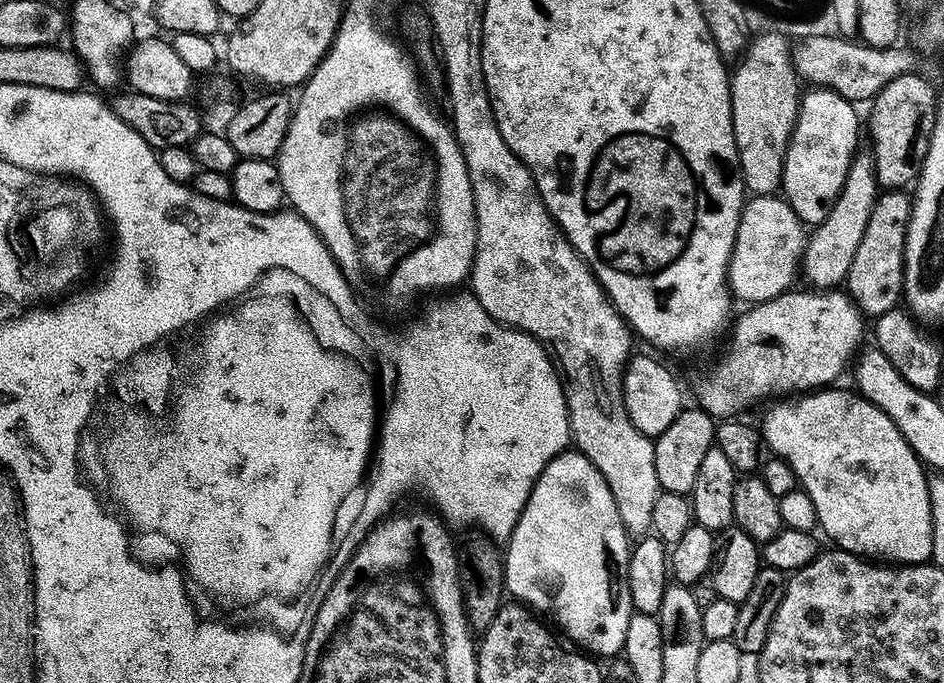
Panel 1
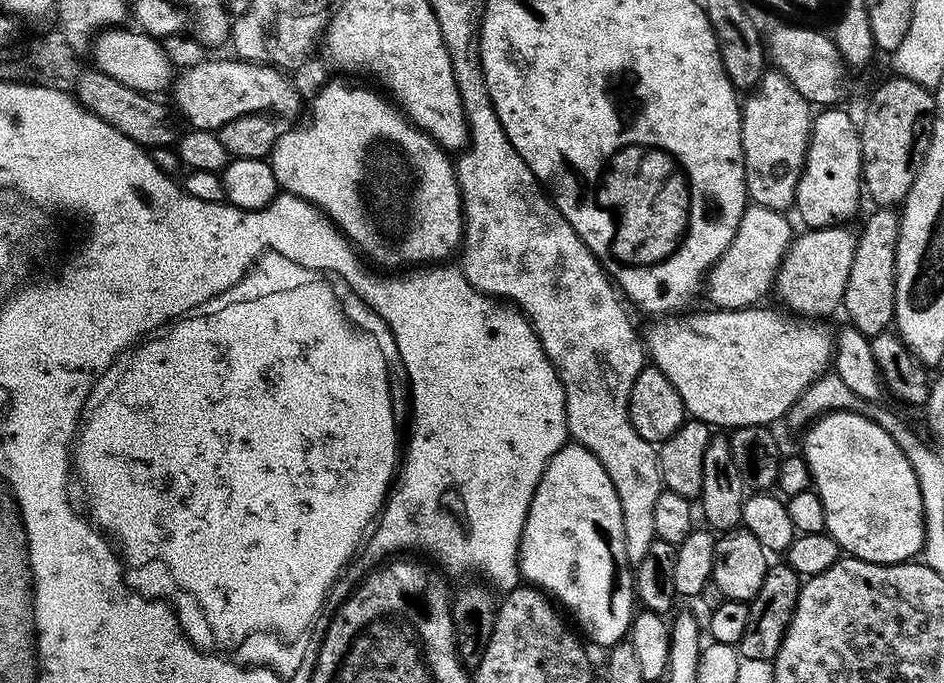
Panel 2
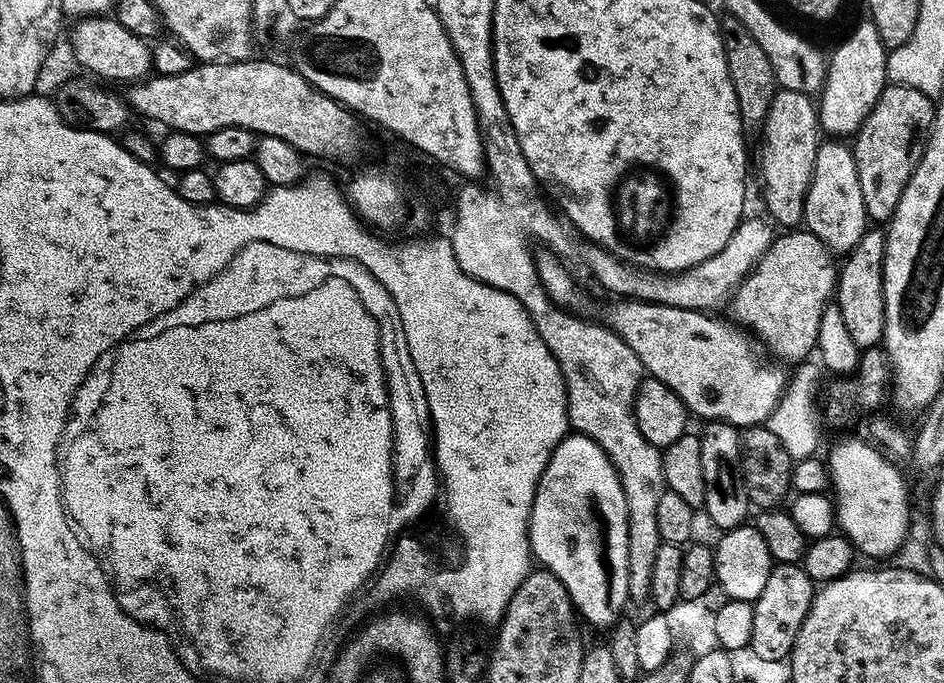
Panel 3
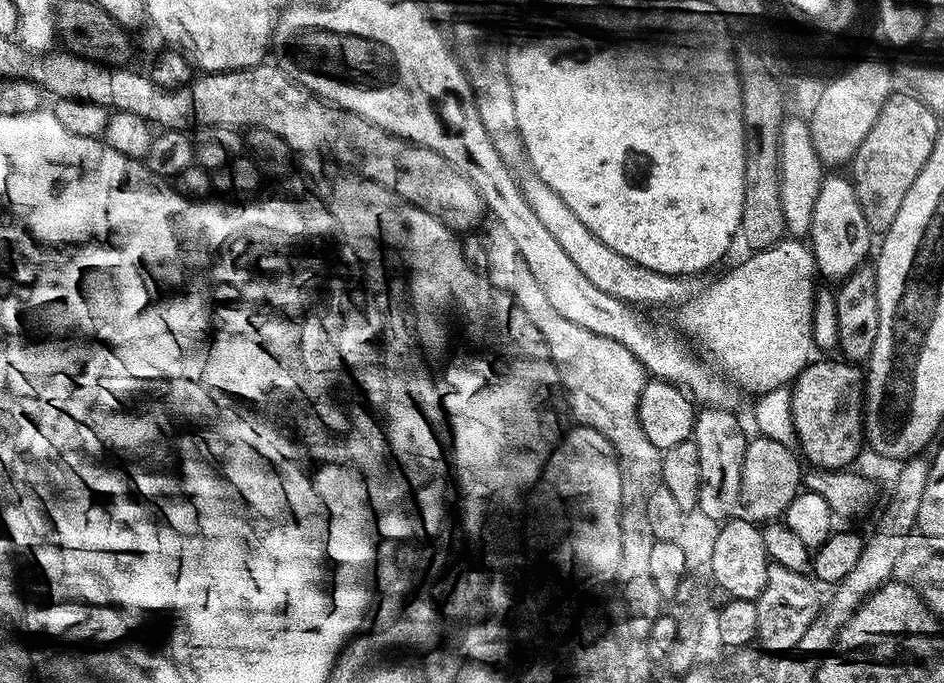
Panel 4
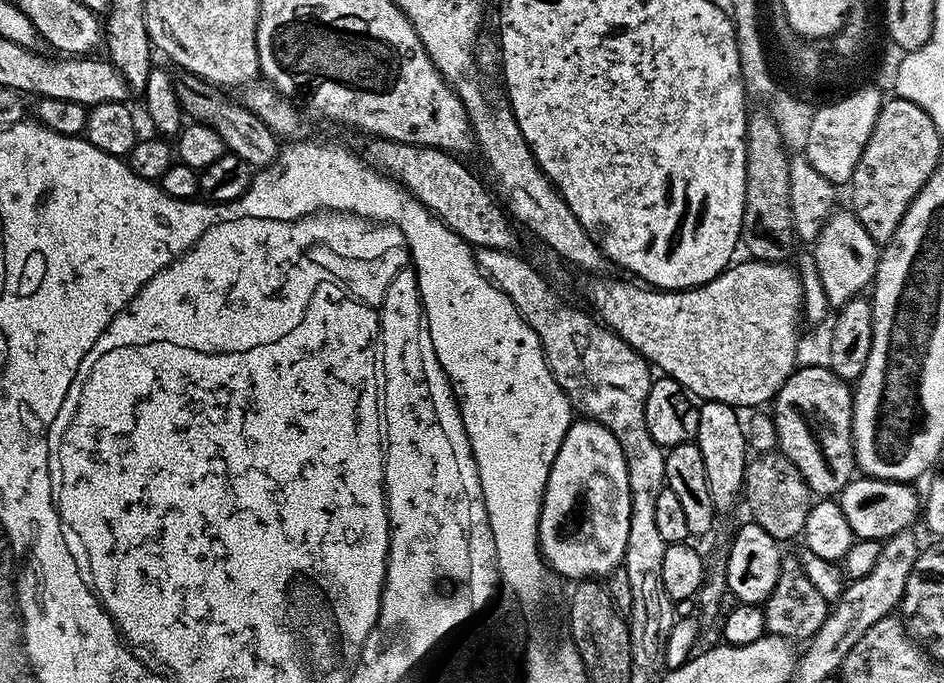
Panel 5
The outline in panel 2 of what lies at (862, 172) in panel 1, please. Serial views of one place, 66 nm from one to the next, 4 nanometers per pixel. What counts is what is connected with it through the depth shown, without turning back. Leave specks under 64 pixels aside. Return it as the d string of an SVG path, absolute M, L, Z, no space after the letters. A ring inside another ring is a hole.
M808 230L805 236L797 235L788 245L784 259L776 269L774 292L788 304L793 304L797 313L805 317L822 318L844 303L846 278L850 262L854 262L856 236L840 230Z

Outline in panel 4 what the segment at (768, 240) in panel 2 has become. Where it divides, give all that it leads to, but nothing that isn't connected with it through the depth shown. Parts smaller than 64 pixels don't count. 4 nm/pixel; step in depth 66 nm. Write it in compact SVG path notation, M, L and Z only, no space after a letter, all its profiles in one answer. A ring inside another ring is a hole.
M532 174L525 180L521 179L519 186L520 193L526 198L530 210L534 210L534 214L538 214L538 218L542 218L542 226L546 226L547 232L551 233L555 241L566 250L579 270L586 274L587 281L594 282L594 286L598 286L606 294L623 298L680 296L688 295L694 289L693 281L689 277L666 276L661 272L646 270L642 266L638 266L638 262L618 254L618 250L610 250L610 246L606 246L606 242L602 242L602 238L598 238L589 228L582 226L578 214L574 214L574 210L570 210L570 206L566 206L566 202L562 202L560 193L553 190L538 174Z

